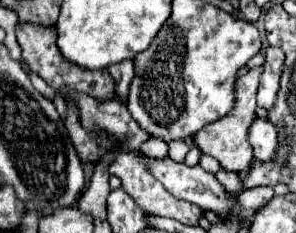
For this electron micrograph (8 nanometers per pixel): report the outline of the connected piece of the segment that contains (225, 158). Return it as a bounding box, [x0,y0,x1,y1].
[192,68,262,172]

